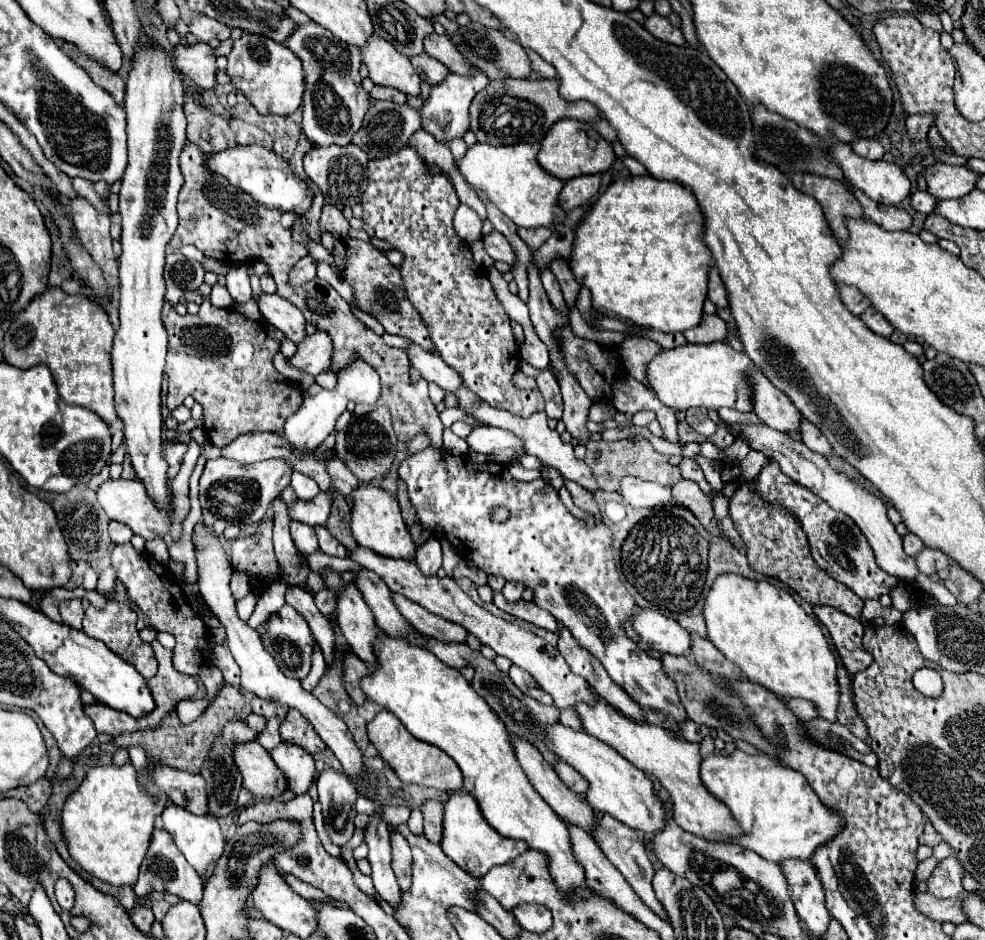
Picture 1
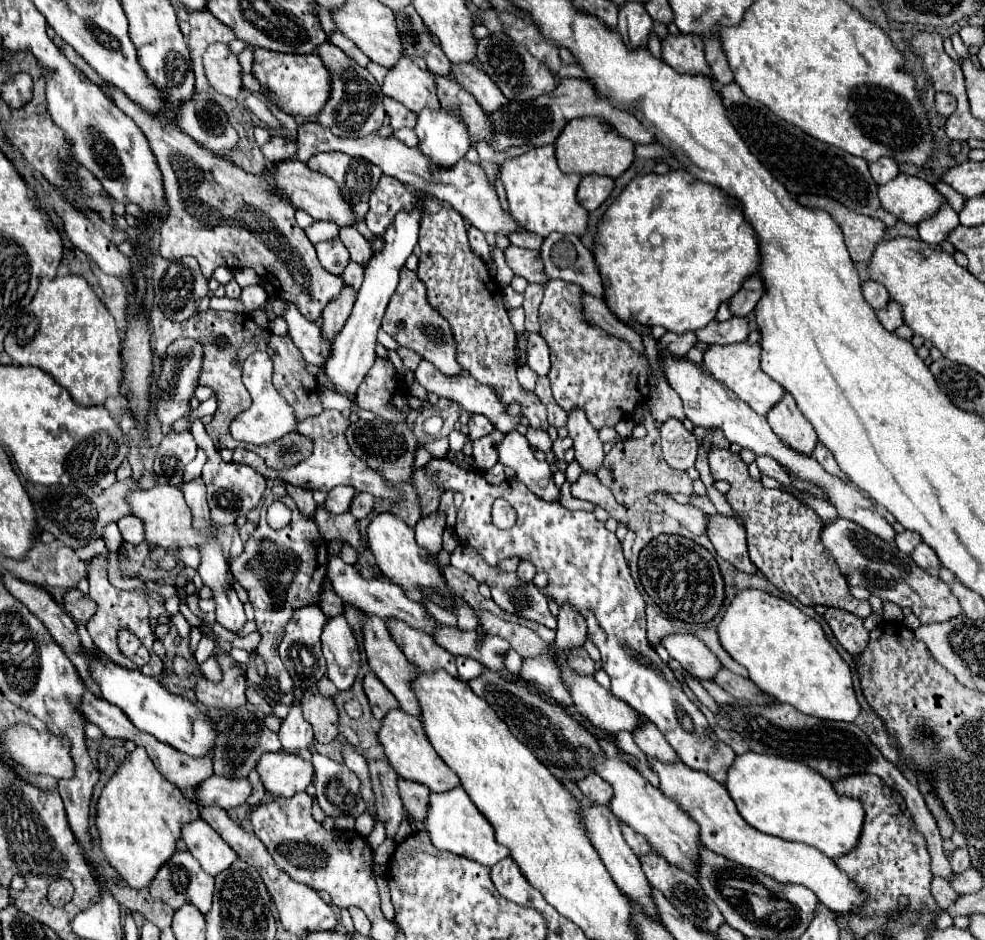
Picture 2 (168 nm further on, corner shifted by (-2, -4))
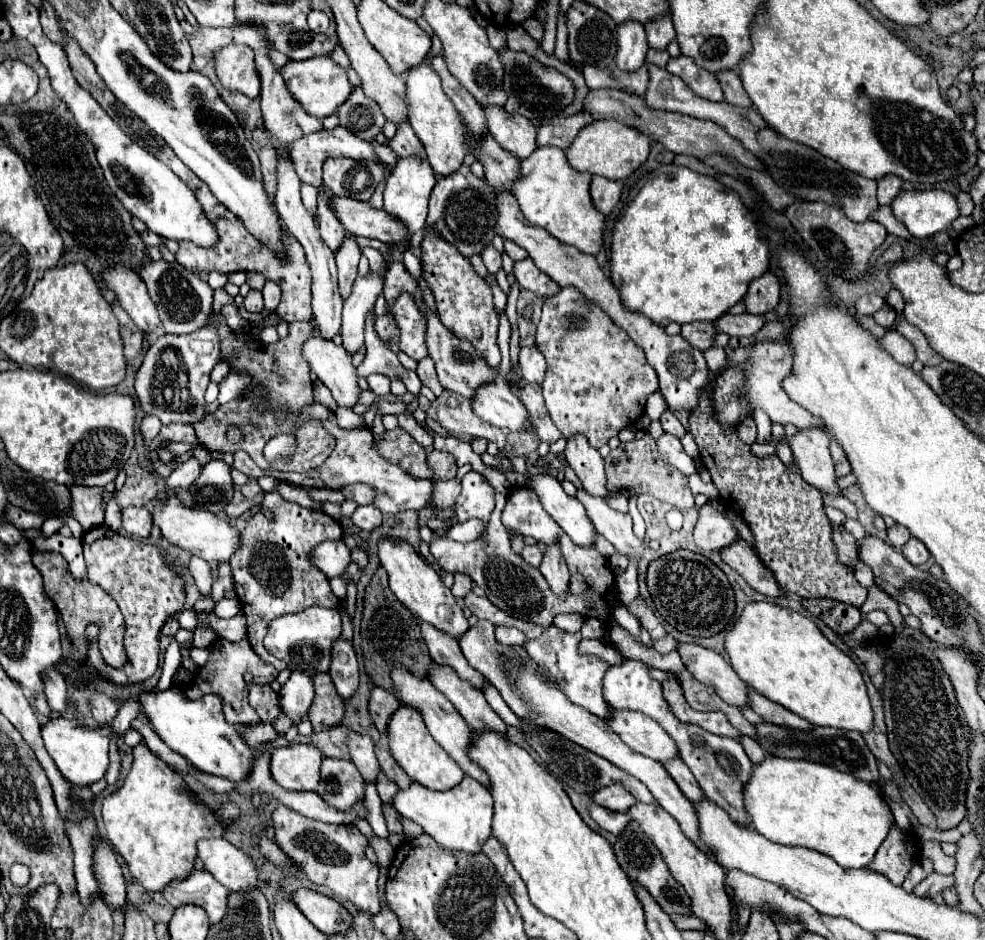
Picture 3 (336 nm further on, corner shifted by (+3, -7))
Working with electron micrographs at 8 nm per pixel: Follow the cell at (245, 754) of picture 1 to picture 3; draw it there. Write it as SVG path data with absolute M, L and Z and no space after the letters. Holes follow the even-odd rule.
M292 744L272 752L272 778L286 790L316 790L324 754L314 744Z

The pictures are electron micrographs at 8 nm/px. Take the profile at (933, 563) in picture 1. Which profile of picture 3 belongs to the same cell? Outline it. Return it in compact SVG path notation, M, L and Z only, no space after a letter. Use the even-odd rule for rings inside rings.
M910 538L904 546L902 546L902 554L916 566L926 564L930 558L930 552L924 548L924 544L918 538Z

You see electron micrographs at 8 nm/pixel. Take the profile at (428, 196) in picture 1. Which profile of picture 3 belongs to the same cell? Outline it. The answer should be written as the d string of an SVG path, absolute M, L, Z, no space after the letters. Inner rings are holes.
M428 234L422 242L422 266L424 280L428 282L436 306L438 316L446 328L450 328L458 338L470 340L474 348L488 360L490 366L498 366L502 360L496 334L498 334L498 316L492 304L490 286L474 272L468 258L464 258L452 244L446 244L440 236Z

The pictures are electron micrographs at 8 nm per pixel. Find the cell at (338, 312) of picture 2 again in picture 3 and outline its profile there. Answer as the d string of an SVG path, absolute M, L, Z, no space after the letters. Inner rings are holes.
M356 236L344 238L342 246L336 252L336 264L338 264L338 286L340 286L340 296L346 298L350 296L352 282L356 278L356 268L358 260L362 256L362 248L356 242Z

